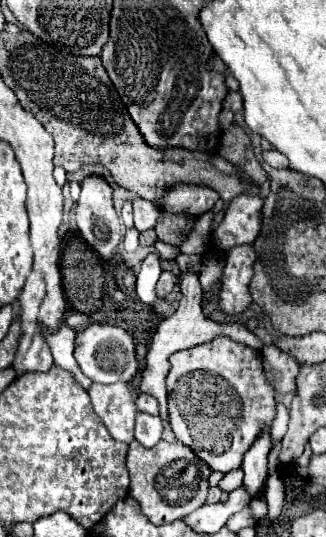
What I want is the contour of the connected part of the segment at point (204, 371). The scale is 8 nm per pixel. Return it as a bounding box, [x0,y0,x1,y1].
[168,336,276,472]

